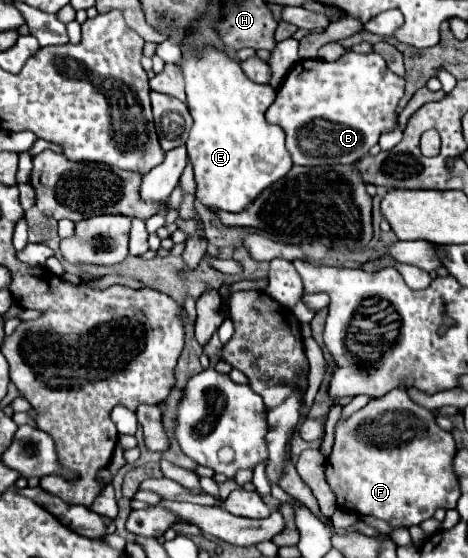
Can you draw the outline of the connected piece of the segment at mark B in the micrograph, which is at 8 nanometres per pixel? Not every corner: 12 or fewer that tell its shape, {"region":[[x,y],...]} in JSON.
{"region":[[380,54],[300,60],[266,118],[294,164],[354,164],[396,128]]}

